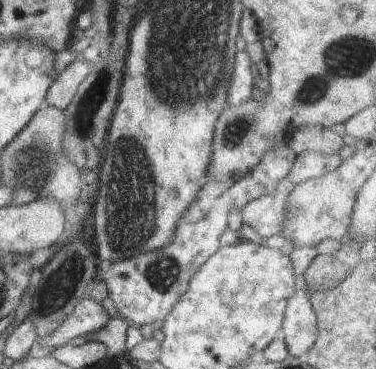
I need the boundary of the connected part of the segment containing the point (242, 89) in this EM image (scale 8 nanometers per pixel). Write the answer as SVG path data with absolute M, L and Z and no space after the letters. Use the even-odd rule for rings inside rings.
M245 50L237 51L231 86L227 92L227 104L231 107L239 106L253 98L253 76L250 58Z

